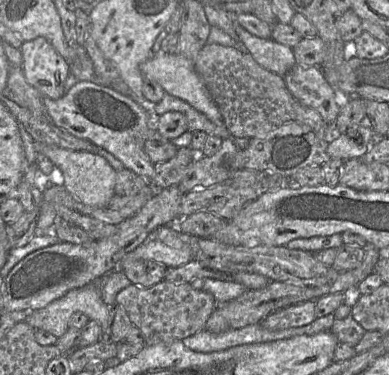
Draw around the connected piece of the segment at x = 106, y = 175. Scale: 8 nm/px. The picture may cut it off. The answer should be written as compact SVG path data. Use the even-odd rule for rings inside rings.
M35 142L36 152L41 152L60 170L65 189L79 202L92 207L106 208L114 195L116 171L97 153L73 151L54 145Z

